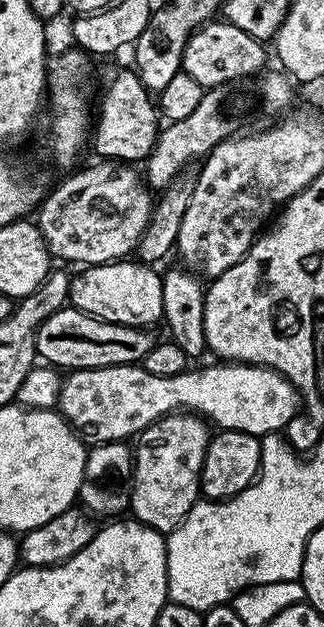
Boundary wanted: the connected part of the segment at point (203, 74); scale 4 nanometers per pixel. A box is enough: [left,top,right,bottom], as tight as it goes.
[181,21,265,87]

